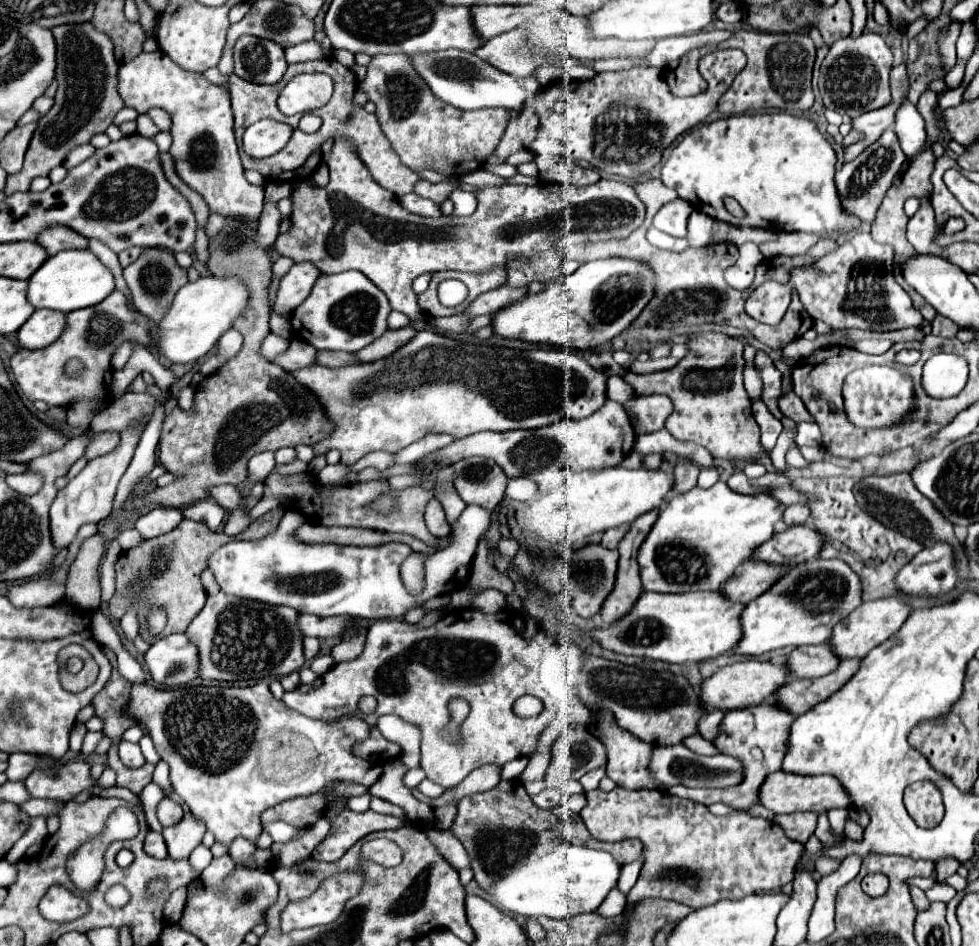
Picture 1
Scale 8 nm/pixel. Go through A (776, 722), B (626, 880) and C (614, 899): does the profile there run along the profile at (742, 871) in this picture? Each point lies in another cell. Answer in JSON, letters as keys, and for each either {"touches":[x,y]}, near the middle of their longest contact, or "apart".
{"A":{"touches":[687,798]},"B":{"touches":[640,871]},"C":{"touches":[626,902]}}

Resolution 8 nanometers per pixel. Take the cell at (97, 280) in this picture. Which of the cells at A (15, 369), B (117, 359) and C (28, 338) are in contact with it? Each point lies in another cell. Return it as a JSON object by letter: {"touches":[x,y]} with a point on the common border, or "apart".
{"A":{"touches":[92,305]},"B":"apart","C":{"touches":[51,310]}}

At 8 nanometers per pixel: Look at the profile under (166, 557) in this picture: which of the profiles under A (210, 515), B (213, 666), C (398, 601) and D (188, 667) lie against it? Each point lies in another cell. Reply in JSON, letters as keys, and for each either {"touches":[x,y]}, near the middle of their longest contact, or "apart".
{"A":{"touches":[201,523]},"B":{"touches":[197,614]},"C":{"touches":[216,551]},"D":{"touches":[166,636]}}

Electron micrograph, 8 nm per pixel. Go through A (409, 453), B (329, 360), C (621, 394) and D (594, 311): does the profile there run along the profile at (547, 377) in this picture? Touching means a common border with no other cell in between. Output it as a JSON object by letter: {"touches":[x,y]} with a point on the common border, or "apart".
{"A":{"touches":[425,436]},"B":{"touches":[336,366]},"C":{"touches":[606,388]},"D":{"touches":[551,346]}}

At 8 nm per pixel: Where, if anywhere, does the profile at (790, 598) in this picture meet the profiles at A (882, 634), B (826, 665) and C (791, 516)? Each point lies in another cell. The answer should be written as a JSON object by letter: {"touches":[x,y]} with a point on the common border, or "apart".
{"A":{"touches":[841,618]},"B":{"touches":[808,644]},"C":"apart"}

